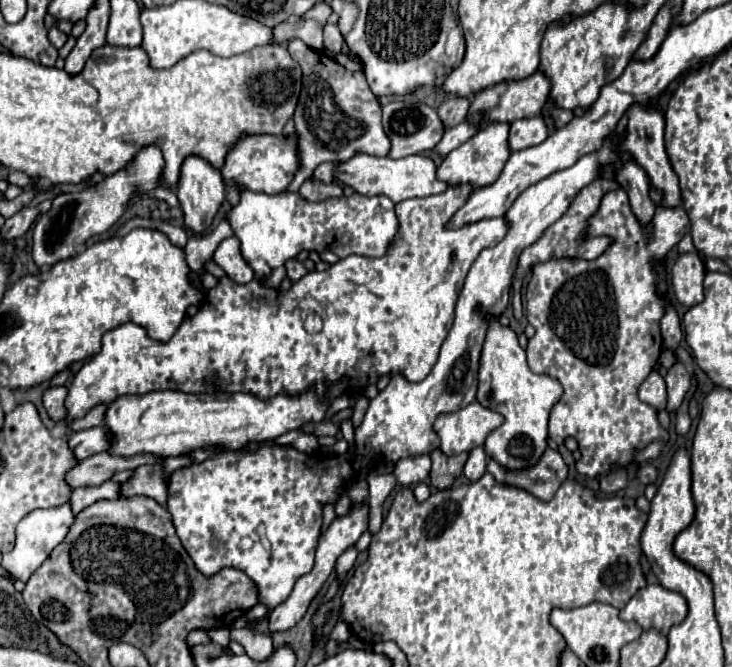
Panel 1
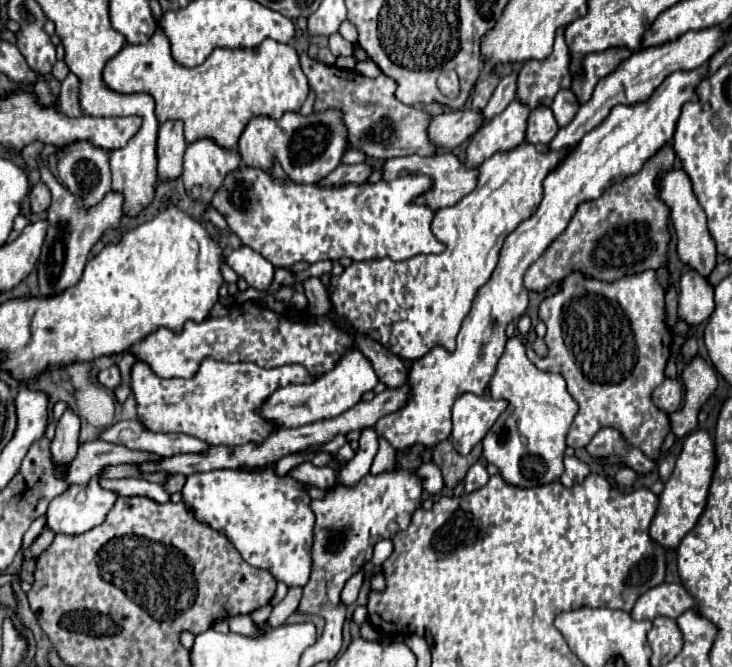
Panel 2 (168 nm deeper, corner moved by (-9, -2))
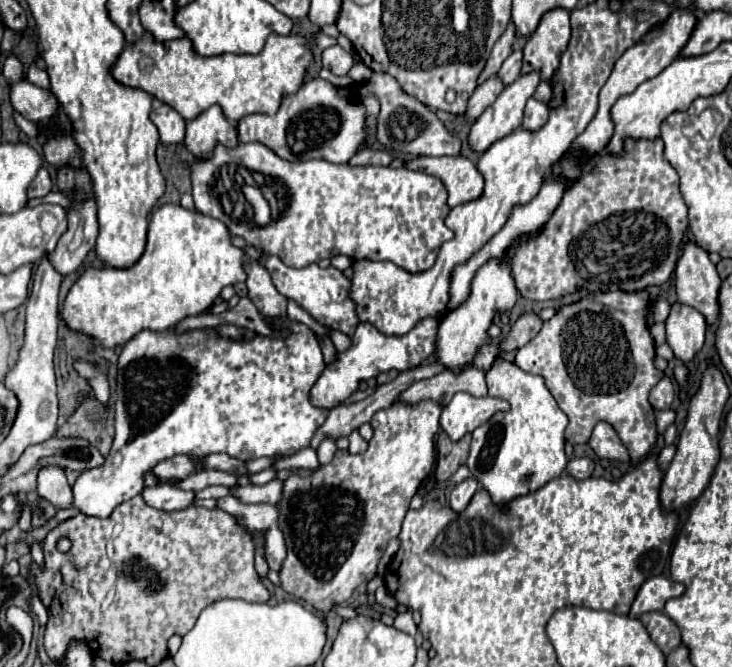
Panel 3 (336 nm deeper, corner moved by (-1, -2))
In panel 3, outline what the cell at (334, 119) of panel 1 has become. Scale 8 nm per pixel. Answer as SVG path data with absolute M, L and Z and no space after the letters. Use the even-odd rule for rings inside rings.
M373 73L371 81L367 81L363 87L353 89L357 97L365 97L369 93L375 93L381 101L381 113L379 113L379 125L377 125L377 141L395 155L459 155L461 153L461 139L451 133L439 117L423 105L417 97L405 93L401 85L395 81L395 77L387 73Z

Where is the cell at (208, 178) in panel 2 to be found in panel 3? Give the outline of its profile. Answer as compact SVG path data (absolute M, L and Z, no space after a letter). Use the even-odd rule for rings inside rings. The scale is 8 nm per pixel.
M213 105L199 117L191 119L185 135L185 145L195 157L207 157L215 143L223 143L227 147L239 145L237 127L223 115L219 105Z

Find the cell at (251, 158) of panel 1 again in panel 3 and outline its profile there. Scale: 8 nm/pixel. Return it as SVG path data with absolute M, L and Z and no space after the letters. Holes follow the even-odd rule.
M315 77L303 83L297 93L285 95L275 115L247 115L237 123L239 141L259 141L287 161L325 159L347 163L367 141L367 109L359 99L339 95L339 89Z

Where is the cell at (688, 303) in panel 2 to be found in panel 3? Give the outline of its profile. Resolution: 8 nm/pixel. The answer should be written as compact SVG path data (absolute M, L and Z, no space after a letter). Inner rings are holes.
M673 305L667 317L667 343L675 357L689 363L705 341L705 321L697 309L689 305Z

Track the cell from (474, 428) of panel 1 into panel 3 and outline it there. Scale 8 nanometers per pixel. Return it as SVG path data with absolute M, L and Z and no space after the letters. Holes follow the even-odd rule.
M457 393L441 413L441 427L453 439L459 441L465 433L471 433L497 411L507 411L509 403L497 397L473 397L469 393Z

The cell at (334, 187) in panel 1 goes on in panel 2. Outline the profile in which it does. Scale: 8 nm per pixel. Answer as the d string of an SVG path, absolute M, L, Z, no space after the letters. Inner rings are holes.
M367 163L339 165L325 179L319 181L319 187L341 187L341 185L349 185L349 183L361 185L367 181L369 175L371 175L371 167Z

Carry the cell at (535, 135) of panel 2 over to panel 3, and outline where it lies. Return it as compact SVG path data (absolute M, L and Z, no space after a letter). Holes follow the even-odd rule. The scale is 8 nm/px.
M529 99L523 111L523 129L539 129L539 125L547 123L547 105L537 101L537 99Z

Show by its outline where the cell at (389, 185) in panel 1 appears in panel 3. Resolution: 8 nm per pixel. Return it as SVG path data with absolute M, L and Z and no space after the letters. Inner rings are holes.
M417 157L405 167L439 177L449 191L451 207L475 201L483 193L483 175L465 157Z

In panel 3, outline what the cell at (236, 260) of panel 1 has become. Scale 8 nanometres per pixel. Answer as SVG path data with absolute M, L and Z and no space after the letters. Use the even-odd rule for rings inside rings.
M247 261L245 269L247 269L247 281L245 281L245 283L247 283L247 287L249 287L249 291L251 291L251 301L253 301L253 305L257 307L259 315L261 315L265 321L267 321L267 319L273 319L273 321L267 323L267 325L269 325L275 333L277 333L279 329L287 329L289 333L287 333L287 335L277 335L277 337L253 335L251 339L247 339L247 337L231 339L231 337L221 337L221 335L217 335L215 327L207 327L207 329L187 329L187 331L183 331L183 333L175 333L175 327L171 327L171 329L167 329L167 331L163 331L163 333L143 329L143 331L139 331L137 335L133 335L133 337L123 345L123 351L121 351L119 361L117 361L119 373L117 373L117 403L115 403L115 439L113 439L111 453L107 455L107 459L105 459L105 463L103 463L101 467L95 467L95 469L91 469L91 471L85 471L85 473L75 481L75 485L73 485L75 507L81 509L81 513L93 515L93 517L109 517L111 511L113 511L119 503L123 503L123 501L127 501L127 499L131 499L131 497L135 497L135 495L139 495L139 493L143 491L143 487L145 487L145 475L151 473L153 467L155 467L157 463L167 461L167 459L171 459L171 457L175 457L175 455L197 455L197 457L203 457L203 455L211 455L211 453L225 451L225 453L229 453L231 457L243 457L243 461L251 461L251 459L275 457L275 455L285 455L285 457L289 457L289 455L295 455L297 451L309 447L309 441L311 441L313 433L325 423L325 419L327 419L327 415L329 415L329 409L315 407L315 405L311 403L311 399L309 399L311 387L315 385L315 381L321 377L321 373L323 373L323 369L325 369L325 361L323 361L323 353L321 353L319 341L317 341L315 333L313 333L307 325L289 319L289 315L287 315L287 297L283 297L283 295L275 289L275 285L273 285L273 281L271 281L267 269L263 269L257 261Z

